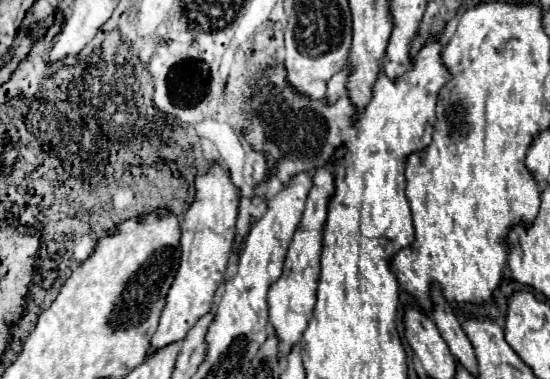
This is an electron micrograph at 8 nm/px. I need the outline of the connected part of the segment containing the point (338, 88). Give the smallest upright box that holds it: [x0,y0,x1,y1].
[324,68,350,106]

